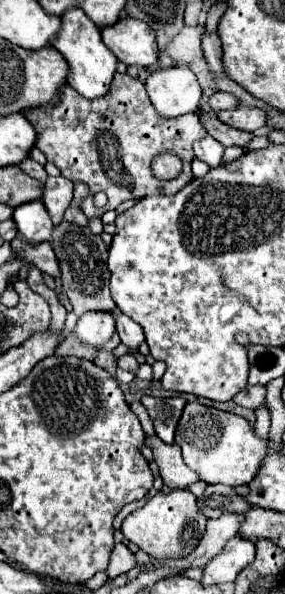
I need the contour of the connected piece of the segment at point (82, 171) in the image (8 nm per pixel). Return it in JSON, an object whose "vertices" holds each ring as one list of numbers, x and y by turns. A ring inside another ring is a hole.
{"vertices":[[117,73,113,83,111,83,109,93,101,99,85,99,73,87,65,85,61,89,61,97,55,103,55,107,29,109,29,111,25,111,25,117,37,129,37,135,39,135,37,137,37,147,45,153,47,161,57,165,65,179,83,181,85,185,89,185,89,195,79,203,79,207,81,207,81,211,85,213,87,219,101,217,103,213,107,213,111,209,117,209,117,205,127,201,127,199,143,199,147,195,173,195,179,189,183,189,193,179,193,173,191,173,191,161,195,157,193,155,193,143,209,135,207,129,201,127,201,121,199,121,197,113,189,113,189,115,183,115,183,117,177,117,177,119,161,119,157,115,157,111,153,109,149,97,147,97,145,85,139,79,129,77,127,73,125,75],[165,151,175,153,183,161,181,173,175,179,169,179,169,181,157,179,153,175,153,169,151,169,153,159,157,155,165,153],[99,191,103,191,109,199,107,205,101,207,101,209,97,209,93,205,93,195,99,193]]}

